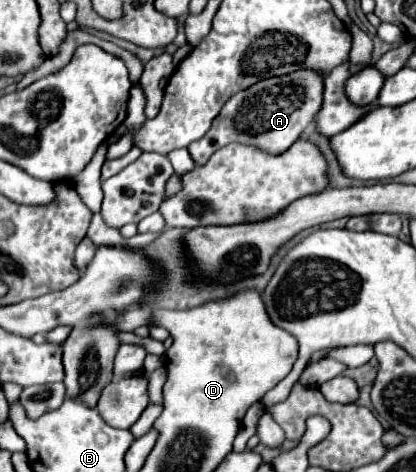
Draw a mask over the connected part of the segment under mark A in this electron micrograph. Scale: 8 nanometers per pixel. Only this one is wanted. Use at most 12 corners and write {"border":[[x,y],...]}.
{"border":[[321,73],[261,79],[187,147],[195,165],[235,141],[289,149],[319,113]]}

